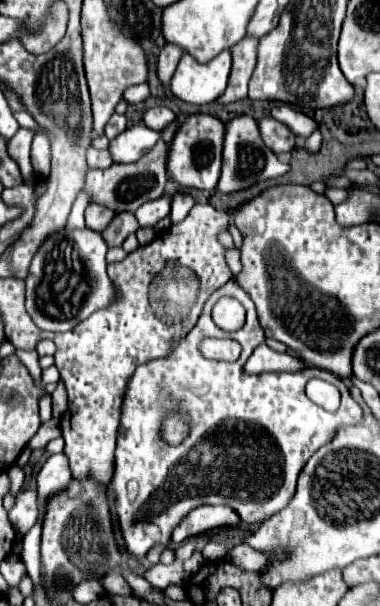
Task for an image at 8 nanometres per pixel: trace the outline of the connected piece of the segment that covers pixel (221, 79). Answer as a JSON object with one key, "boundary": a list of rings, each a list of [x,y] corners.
{"boundary":[[[223,50],[207,64],[199,64],[189,54],[183,54],[171,78],[171,92],[179,100],[195,106],[215,102],[227,88],[229,70],[231,70],[229,50]]]}

